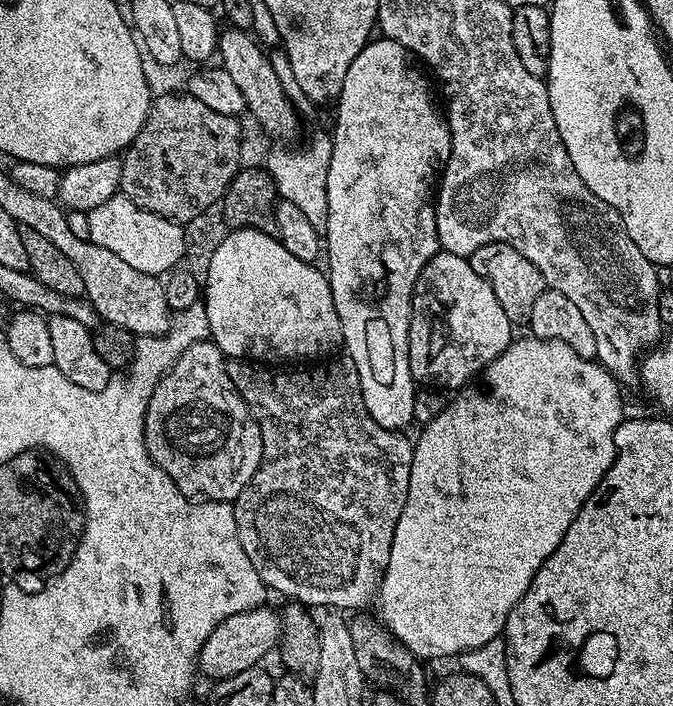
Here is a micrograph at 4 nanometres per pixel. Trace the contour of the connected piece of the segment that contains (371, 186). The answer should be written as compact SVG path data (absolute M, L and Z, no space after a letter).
M383 38L369 39L368 45L350 62L350 70L346 70L346 82L342 82L342 94L335 101L336 108L336 132L331 133L332 157L330 158L330 170L326 176L326 202L328 203L328 222L323 235L326 237L326 260L328 256L327 278L330 282L330 290L334 294L334 310L338 310L338 322L342 326L344 335L342 344L348 352L347 359L358 366L358 374L362 382L362 398L366 402L366 410L370 410L370 418L378 422L378 426L393 430L407 429L408 423L416 420L414 414L414 398L418 391L418 385L412 379L410 370L410 358L408 357L408 331L410 330L410 318L412 317L412 296L416 292L416 283L422 274L422 270L441 251L438 238L438 226L436 225L436 205L434 193L438 188L438 177L448 161L452 139L448 122L443 111L436 109L432 96L428 93L428 84L418 69L412 68L413 57L398 42Z

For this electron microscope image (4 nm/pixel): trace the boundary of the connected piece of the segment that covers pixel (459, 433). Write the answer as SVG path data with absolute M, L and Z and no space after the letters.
M531 334L525 336L525 340L513 339L512 345L502 354L498 354L494 362L487 364L477 379L459 389L453 395L456 397L447 401L444 411L439 412L429 424L419 429L420 437L415 437L414 440L410 490L406 494L406 506L402 506L402 514L394 530L389 564L381 578L378 620L398 642L405 644L424 662L440 660L443 656L459 657L461 652L486 646L486 642L497 639L503 633L510 610L514 610L522 594L526 594L542 562L546 562L546 558L550 558L550 554L558 550L558 546L564 541L566 530L570 530L570 522L574 522L578 510L582 510L592 491L599 486L616 460L614 434L626 419L624 400L620 397L622 388L616 377L596 360L587 360L575 350L570 350L566 342L539 340L537 336Z

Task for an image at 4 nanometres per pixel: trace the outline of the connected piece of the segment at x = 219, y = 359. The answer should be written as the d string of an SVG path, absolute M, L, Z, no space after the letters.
M211 339L190 345L174 362L174 366L154 386L144 419L144 441L152 461L178 486L183 496L200 500L235 502L238 494L251 482L262 462L262 434L258 422L252 417L247 402L230 382L228 360L224 351Z

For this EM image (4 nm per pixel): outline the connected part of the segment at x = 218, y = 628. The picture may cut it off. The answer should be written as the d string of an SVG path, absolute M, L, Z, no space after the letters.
M268 606L251 608L238 614L230 614L226 622L218 622L210 630L210 638L200 651L198 668L209 676L212 682L231 678L261 663L268 651L275 649L280 643L280 612L271 612Z

